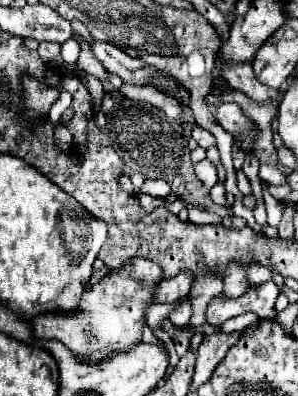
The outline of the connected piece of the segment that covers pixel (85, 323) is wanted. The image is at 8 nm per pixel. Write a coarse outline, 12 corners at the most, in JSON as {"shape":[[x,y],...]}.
{"shape":[[162,269],[112,271],[72,315],[32,323],[76,353],[134,347]]}

